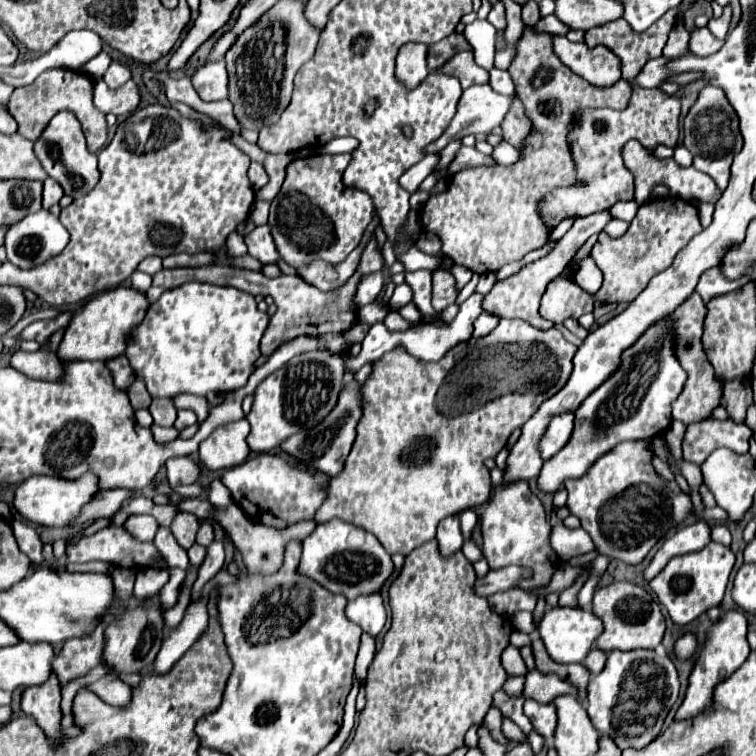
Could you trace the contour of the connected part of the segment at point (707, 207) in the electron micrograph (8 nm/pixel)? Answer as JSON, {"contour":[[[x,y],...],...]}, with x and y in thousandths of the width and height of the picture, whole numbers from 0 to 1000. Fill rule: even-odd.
{"contour":[[[926,269],[923,280],[927,298],[935,302],[943,291],[944,271],[939,269]]]}

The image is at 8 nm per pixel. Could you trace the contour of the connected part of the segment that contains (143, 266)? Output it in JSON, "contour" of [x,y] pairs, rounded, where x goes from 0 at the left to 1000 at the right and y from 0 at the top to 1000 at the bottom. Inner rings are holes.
{"contour":[[[206,337],[193,340],[193,343],[183,351],[183,356],[190,358],[190,361],[196,361],[196,364],[204,364],[209,356],[214,356],[214,340],[206,340]]]}

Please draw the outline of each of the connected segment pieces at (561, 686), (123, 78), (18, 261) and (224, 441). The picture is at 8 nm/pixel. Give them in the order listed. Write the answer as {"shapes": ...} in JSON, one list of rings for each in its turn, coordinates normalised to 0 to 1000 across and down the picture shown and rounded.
{"shapes":[[[[704,885],[696,890],[696,903],[690,919],[696,925],[706,925],[712,930],[728,930],[738,917],[759,917],[759,909],[743,901],[735,890],[717,890]]],[[[148,81],[146,89],[140,91],[140,99],[135,102],[143,115],[156,115],[156,112],[163,112],[167,107],[173,106],[173,103],[172,91],[167,86],[156,83],[156,81]]],[[[53,276],[50,282],[40,282],[34,284],[24,298],[13,300],[8,313],[5,313],[5,327],[8,327],[8,343],[26,353],[26,356],[40,356],[48,351],[56,351],[58,345],[63,345],[69,337],[77,337],[87,321],[90,321],[93,311],[85,303],[85,298],[77,292],[77,287],[71,287],[66,279]]],[[[325,554],[286,565],[278,578],[265,586],[265,610],[283,623],[317,615],[331,602],[331,591],[325,591],[325,573],[331,573]]]]}

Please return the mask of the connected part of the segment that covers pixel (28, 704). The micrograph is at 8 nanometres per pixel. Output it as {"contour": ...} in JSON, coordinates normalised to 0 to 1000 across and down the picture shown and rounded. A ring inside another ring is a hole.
{"contour":[[[69,888],[63,901],[34,909],[29,917],[29,940],[40,943],[63,975],[82,975],[79,970],[79,901]]]}

